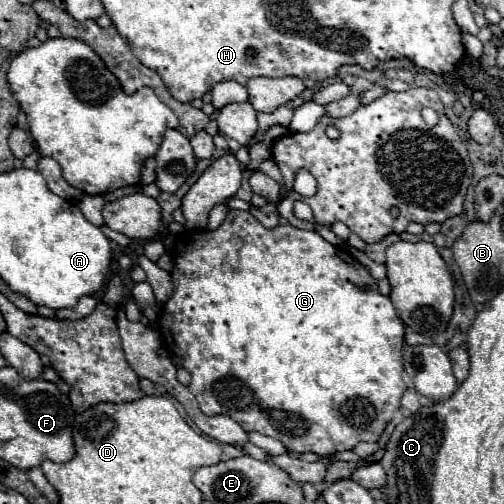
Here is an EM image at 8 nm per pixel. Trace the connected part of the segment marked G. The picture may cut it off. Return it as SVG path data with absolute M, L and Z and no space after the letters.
M229 210L223 224L217 230L189 230L177 236L173 246L173 296L163 306L161 314L161 330L163 338L169 344L173 356L181 360L181 366L191 374L189 390L199 402L203 414L225 414L233 418L237 424L243 426L245 432L259 432L281 440L289 450L303 454L303 452L317 452L317 454L335 454L343 450L351 450L357 442L377 442L381 432L385 430L387 422L393 420L395 412L401 406L401 394L407 388L403 382L403 324L397 318L397 312L391 300L379 294L373 276L349 254L339 256L339 250L325 242L317 232L299 230L291 224L275 226L267 230L251 212L243 210Z

